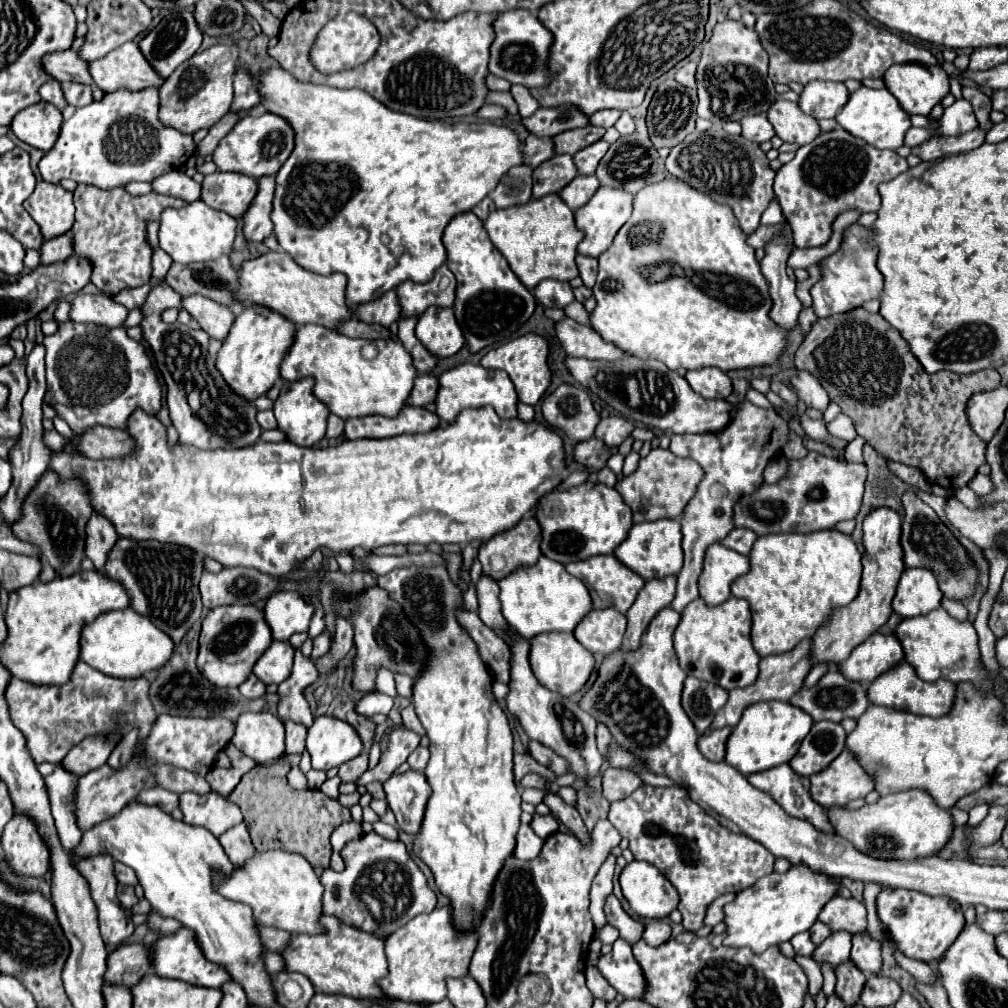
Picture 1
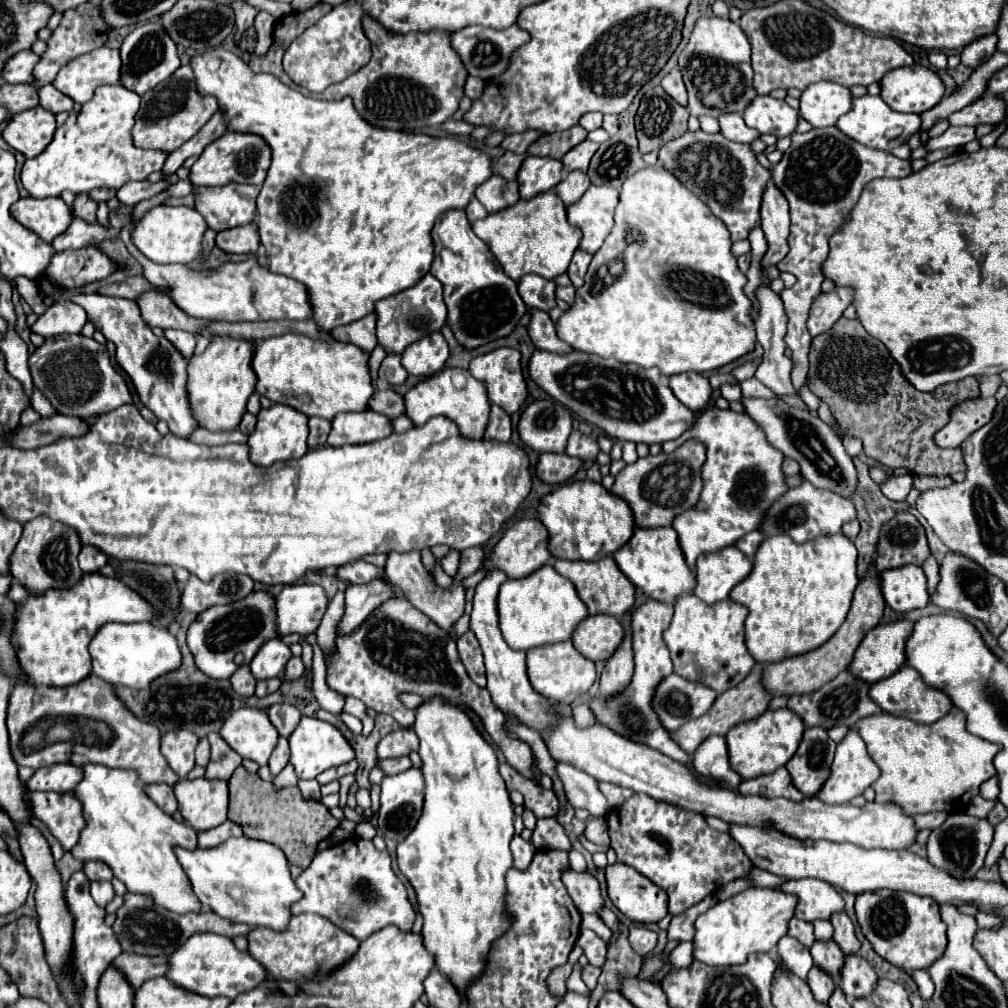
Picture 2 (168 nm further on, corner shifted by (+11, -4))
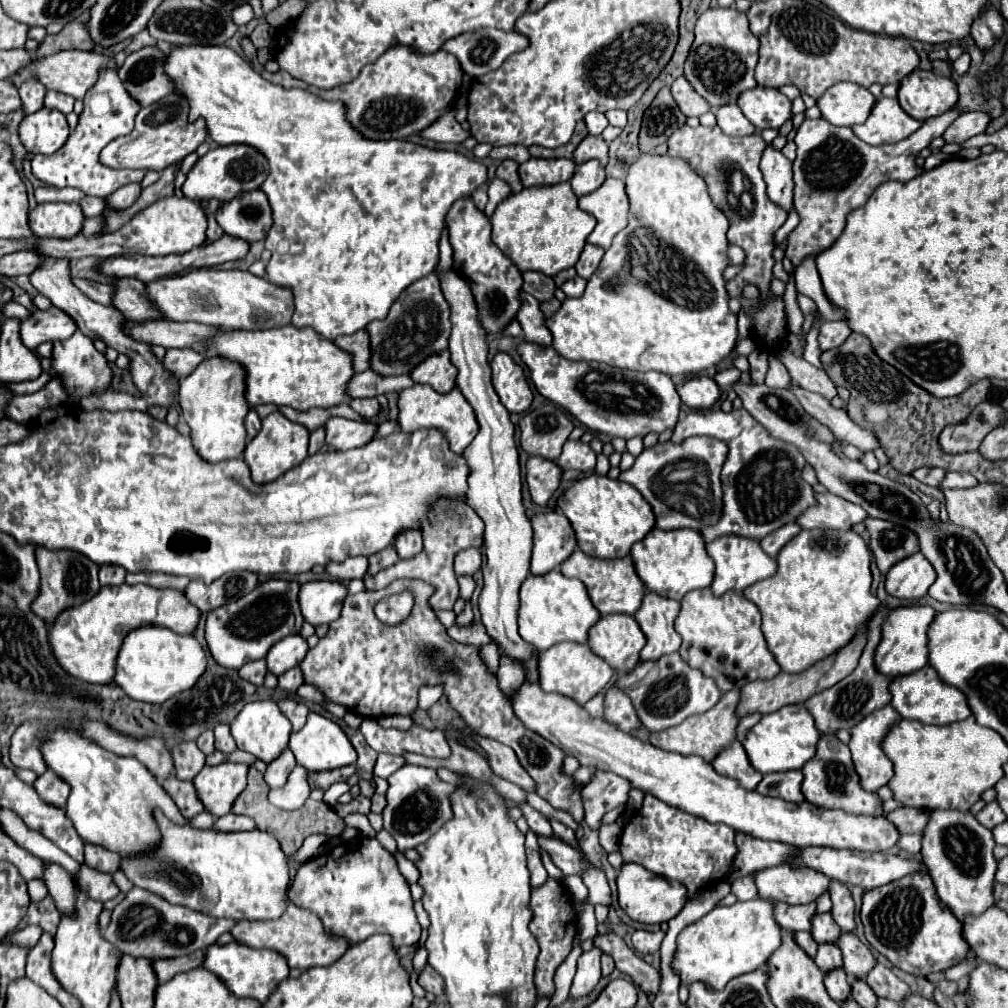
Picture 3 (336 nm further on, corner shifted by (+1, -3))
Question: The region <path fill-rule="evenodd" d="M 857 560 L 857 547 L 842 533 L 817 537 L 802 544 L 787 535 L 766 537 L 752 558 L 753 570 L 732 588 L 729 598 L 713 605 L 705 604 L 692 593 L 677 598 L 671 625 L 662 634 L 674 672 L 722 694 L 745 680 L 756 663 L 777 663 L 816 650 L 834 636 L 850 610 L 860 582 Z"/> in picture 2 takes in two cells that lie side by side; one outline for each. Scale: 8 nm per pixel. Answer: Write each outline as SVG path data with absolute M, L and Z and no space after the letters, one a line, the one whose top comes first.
M842 533L817 537L802 544L787 535L766 537L752 558L753 570L729 594L731 600L747 608L748 616L744 624L746 645L756 663L777 663L807 654L834 636L850 610L860 582L857 560L857 547Z
M692 593L679 596L674 603L671 625L662 634L670 651L674 672L692 682L700 682L718 694L726 692L728 688L733 688L733 685L740 684L756 666L755 658L746 645L744 624L747 616L747 608L731 600L731 597L709 605Z

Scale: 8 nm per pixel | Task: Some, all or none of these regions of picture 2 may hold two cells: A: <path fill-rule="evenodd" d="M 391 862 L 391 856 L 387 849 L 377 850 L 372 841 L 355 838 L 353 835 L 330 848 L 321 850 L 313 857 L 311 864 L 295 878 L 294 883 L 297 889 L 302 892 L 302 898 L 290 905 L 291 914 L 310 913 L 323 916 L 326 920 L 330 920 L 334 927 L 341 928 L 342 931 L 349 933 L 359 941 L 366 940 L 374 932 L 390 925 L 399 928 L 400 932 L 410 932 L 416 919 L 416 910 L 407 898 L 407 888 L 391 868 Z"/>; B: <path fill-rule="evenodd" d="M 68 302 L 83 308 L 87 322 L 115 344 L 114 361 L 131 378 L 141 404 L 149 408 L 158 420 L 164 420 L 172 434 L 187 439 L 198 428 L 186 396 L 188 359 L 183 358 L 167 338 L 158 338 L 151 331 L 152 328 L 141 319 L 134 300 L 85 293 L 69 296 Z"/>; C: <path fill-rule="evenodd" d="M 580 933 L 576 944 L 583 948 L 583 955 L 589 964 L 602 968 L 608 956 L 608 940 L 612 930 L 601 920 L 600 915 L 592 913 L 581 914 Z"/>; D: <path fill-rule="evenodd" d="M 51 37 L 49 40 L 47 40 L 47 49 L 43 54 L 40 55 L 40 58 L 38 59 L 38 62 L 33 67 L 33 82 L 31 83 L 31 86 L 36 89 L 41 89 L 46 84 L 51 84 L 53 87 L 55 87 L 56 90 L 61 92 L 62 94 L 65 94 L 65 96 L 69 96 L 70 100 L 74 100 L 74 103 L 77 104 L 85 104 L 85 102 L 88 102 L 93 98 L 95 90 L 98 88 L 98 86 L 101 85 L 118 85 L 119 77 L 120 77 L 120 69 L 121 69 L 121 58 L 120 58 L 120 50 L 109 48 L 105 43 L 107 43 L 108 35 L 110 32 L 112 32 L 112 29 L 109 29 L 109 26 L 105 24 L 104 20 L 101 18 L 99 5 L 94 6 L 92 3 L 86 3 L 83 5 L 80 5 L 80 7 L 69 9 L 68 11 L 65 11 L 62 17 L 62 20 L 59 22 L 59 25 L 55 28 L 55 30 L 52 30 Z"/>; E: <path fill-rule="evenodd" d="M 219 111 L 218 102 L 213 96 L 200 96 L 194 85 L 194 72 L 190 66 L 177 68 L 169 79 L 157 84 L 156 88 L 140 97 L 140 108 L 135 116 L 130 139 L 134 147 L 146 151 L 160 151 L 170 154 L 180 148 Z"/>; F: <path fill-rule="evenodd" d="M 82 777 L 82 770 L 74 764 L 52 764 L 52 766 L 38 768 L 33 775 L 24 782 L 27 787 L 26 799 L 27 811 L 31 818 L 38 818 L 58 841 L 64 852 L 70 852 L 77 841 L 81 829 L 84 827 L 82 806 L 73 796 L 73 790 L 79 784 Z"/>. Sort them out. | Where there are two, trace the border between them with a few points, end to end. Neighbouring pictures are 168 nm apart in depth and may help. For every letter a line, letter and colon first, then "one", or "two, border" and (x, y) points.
A: one
B: one
C: two, border (580, 929), (588, 928), (607, 941)
D: two, border (105, 45), (93, 48), (70, 59), (56, 73), (50, 83)
E: one
F: two, border (28, 791), (44, 790), (56, 791), (59, 794), (71, 793)

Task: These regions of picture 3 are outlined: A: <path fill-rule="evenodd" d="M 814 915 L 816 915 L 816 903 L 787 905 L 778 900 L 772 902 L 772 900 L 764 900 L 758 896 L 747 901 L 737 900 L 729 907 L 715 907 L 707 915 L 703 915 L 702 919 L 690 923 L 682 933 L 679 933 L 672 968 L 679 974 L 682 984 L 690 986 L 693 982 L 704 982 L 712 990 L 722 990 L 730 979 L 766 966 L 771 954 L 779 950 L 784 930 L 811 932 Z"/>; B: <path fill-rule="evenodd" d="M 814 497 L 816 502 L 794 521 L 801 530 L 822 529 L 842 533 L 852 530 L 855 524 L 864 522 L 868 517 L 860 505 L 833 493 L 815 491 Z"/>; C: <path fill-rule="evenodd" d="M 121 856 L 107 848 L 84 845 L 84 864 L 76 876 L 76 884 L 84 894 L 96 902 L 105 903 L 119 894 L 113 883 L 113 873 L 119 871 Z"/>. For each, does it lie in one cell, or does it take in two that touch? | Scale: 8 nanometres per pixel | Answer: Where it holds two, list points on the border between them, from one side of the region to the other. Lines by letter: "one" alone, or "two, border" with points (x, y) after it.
A: two, border (775, 902), (774, 918), (783, 930)
B: one
C: two, border (83, 864), (97, 870), (110, 875)

